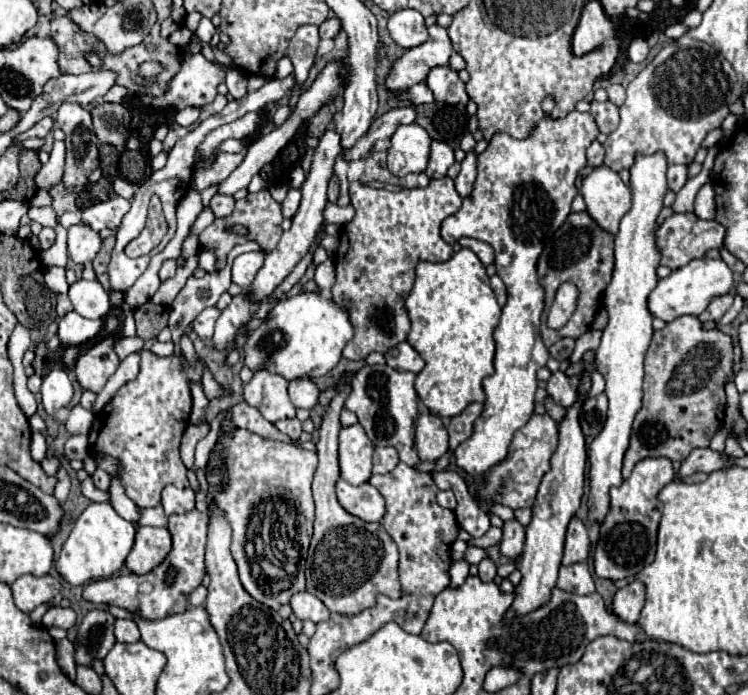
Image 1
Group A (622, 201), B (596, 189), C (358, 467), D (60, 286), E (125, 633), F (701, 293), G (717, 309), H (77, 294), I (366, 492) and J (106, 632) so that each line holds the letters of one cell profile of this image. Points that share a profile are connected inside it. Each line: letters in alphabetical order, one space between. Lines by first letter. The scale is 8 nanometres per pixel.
A B
C
D
E
F
G
H
I
J

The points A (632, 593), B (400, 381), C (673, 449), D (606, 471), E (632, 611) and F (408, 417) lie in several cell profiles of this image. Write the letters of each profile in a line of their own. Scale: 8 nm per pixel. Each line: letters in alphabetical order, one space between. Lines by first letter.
A E
B F
C
D

